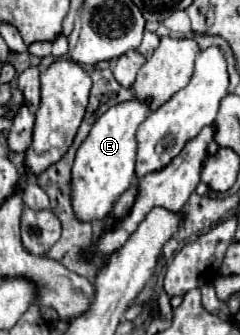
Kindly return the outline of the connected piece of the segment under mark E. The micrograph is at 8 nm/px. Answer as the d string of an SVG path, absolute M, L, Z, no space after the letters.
M131 99L107 109L81 143L71 169L71 207L79 221L95 223L109 217L113 205L135 181L135 131L149 117L149 107Z

